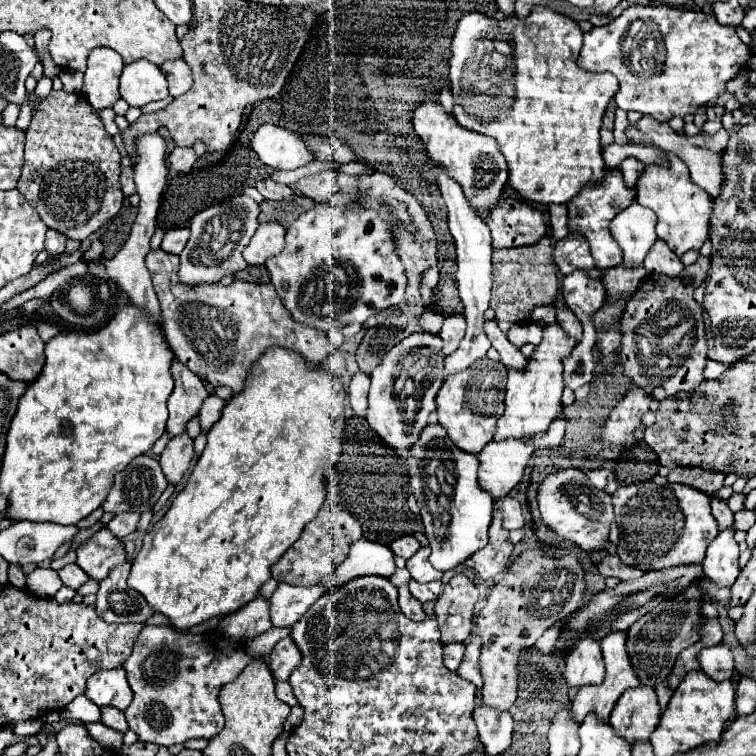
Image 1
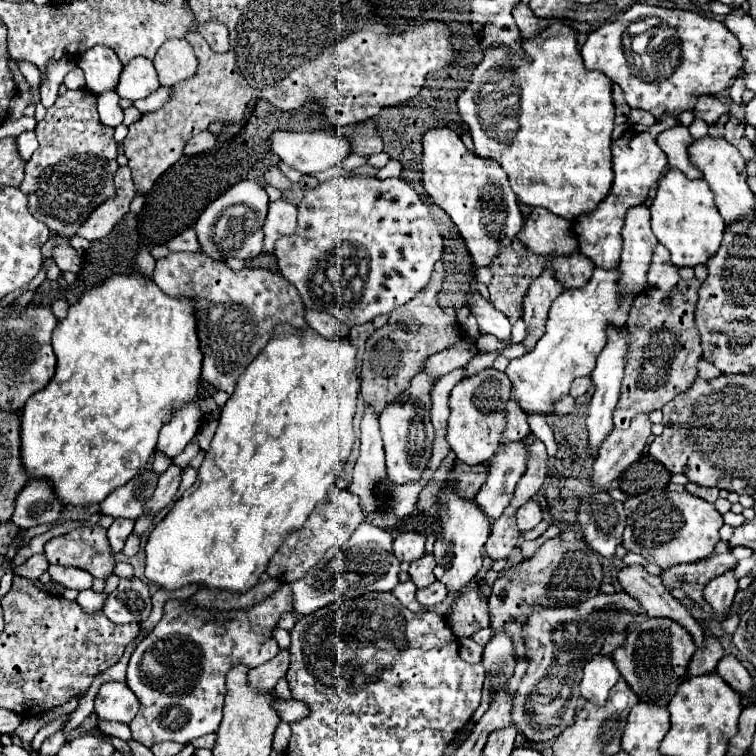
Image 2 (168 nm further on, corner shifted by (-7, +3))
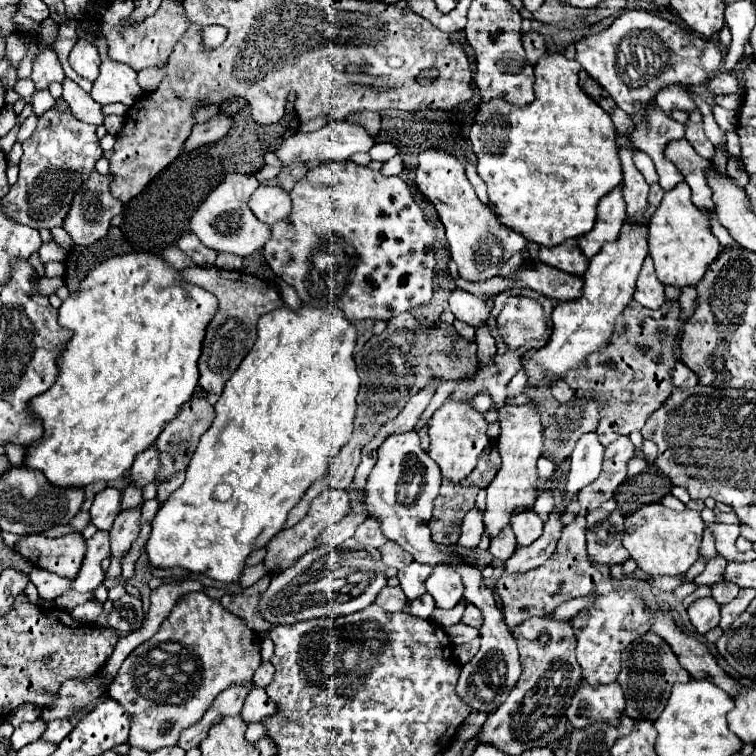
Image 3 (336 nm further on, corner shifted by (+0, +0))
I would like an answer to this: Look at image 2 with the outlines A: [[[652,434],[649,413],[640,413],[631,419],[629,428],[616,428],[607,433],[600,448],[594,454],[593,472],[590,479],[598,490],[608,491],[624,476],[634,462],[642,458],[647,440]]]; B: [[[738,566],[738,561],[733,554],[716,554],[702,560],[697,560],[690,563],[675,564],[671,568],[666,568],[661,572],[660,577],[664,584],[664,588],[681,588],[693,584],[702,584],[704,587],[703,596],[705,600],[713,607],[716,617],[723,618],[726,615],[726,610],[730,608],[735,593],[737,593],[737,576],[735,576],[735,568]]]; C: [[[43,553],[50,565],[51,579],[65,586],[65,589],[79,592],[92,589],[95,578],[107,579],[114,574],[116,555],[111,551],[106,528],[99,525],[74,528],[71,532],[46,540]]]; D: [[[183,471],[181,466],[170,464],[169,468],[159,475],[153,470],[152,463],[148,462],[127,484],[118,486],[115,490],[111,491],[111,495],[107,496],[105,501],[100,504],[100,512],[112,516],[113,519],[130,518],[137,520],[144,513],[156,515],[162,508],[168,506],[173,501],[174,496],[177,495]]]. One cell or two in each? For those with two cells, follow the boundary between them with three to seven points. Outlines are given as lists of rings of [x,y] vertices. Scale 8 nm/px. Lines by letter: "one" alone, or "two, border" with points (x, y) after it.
A: one
B: two, border (734, 569), (727, 568), (718, 575), (715, 575), (703, 586)
C: two, border (50, 565), (58, 563), (60, 565), (79, 567), (95, 577)
D: two, border (159, 475), (155, 489), (146, 501), (145, 512)

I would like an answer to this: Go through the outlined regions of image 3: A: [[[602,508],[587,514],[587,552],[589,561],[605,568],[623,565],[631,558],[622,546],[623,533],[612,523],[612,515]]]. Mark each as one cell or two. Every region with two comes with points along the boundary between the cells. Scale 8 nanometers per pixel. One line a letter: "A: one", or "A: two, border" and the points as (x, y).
A: one

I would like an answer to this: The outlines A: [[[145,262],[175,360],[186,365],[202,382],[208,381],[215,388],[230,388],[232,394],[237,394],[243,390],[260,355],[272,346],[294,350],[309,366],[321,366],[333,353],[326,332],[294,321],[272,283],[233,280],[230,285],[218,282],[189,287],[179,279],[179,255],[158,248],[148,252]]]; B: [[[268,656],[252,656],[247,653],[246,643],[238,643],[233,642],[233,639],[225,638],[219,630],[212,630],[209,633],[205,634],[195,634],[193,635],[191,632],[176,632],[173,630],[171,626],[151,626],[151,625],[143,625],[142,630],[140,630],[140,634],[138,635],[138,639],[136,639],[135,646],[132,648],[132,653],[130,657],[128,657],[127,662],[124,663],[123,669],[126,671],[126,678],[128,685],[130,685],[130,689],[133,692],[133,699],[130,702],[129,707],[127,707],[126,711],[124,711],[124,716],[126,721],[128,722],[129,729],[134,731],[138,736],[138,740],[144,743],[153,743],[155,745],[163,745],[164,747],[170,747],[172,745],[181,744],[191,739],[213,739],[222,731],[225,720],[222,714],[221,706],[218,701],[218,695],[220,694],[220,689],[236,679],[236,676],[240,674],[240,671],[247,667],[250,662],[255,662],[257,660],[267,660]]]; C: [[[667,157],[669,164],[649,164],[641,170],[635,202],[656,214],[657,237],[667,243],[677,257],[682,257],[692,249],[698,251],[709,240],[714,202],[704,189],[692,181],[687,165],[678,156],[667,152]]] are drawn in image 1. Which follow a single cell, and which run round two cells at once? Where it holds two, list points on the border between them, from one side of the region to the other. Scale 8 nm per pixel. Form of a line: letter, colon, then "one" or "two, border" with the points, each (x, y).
A: one
B: one
C: one

